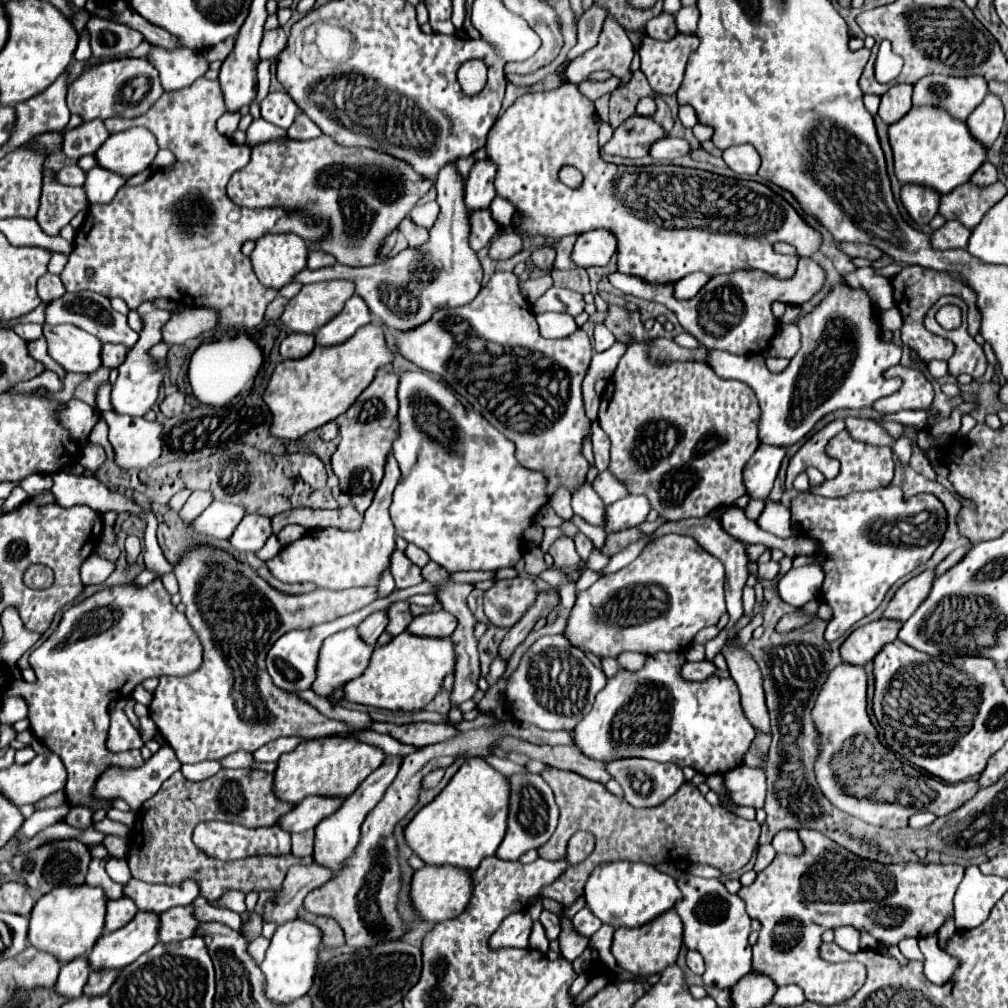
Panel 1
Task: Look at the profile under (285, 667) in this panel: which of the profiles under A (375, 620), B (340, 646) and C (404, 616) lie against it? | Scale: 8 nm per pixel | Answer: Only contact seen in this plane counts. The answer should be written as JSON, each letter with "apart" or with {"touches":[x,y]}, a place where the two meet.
{"A":{"touches":[370,613]},"B":{"touches":[321,648]},"C":{"touches":[396,602]}}

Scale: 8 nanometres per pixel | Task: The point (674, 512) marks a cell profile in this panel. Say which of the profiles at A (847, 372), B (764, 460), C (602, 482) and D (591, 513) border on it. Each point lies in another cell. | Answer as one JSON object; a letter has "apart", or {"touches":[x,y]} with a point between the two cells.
{"A":{"touches":[746,384]},"B":{"touches":[744,467]},"C":{"touches":[620,480]},"D":"apart"}

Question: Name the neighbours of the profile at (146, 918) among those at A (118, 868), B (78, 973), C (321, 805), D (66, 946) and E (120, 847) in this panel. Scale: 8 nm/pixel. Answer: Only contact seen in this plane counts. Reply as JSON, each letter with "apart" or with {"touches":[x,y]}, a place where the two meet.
{"A":"apart","B":{"touches":[88,962]},"C":"apart","D":{"touches":[94,943]},"E":"apart"}

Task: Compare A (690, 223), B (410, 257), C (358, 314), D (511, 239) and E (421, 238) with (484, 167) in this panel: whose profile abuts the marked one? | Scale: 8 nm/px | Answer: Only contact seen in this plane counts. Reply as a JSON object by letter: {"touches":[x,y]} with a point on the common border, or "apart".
{"A":{"touches":[495,174]},"B":{"touches":[463,197]},"C":"apart","D":"apart","E":"apart"}

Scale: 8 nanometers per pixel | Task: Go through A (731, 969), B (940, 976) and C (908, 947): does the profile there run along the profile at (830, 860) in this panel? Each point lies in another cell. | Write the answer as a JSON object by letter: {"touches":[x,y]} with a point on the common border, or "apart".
{"A":{"touches":[745,906]},"B":{"touches":[927,936]},"C":{"touches":[907,938]}}

